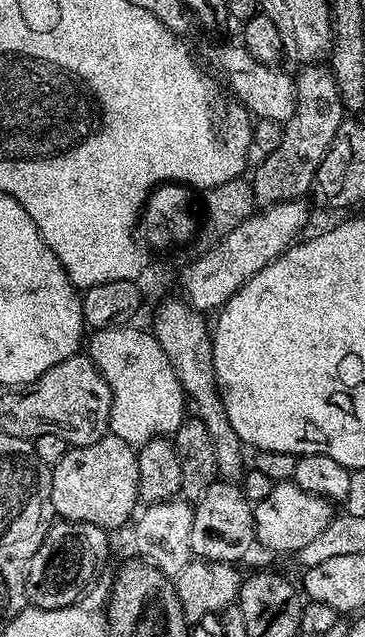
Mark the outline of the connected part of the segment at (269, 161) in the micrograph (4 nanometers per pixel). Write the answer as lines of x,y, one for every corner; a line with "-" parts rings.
305,64
301,68
295,74
294,112
283,122
281,128
281,146
275,148
271,156
260,159
256,163
257,171
251,175
253,200
261,208
299,200
312,191
319,164
323,164
327,148
347,118
332,70
321,64

